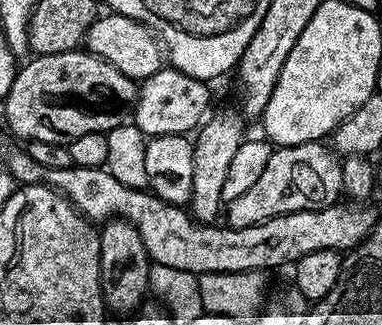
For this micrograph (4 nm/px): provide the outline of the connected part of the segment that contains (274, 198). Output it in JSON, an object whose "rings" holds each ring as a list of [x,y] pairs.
{"rings":[[[326,143],[298,144],[292,148],[276,147],[271,153],[269,163],[261,178],[241,198],[230,201],[225,208],[226,223],[232,228],[244,228],[265,222],[274,216],[283,216],[287,212],[315,212],[319,208],[329,208],[340,199],[343,192],[342,166],[338,155]]]}

